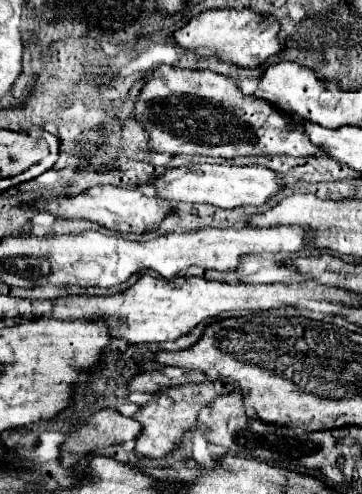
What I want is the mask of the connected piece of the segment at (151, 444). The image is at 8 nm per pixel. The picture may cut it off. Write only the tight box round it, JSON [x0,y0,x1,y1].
[134,382,232,458]

